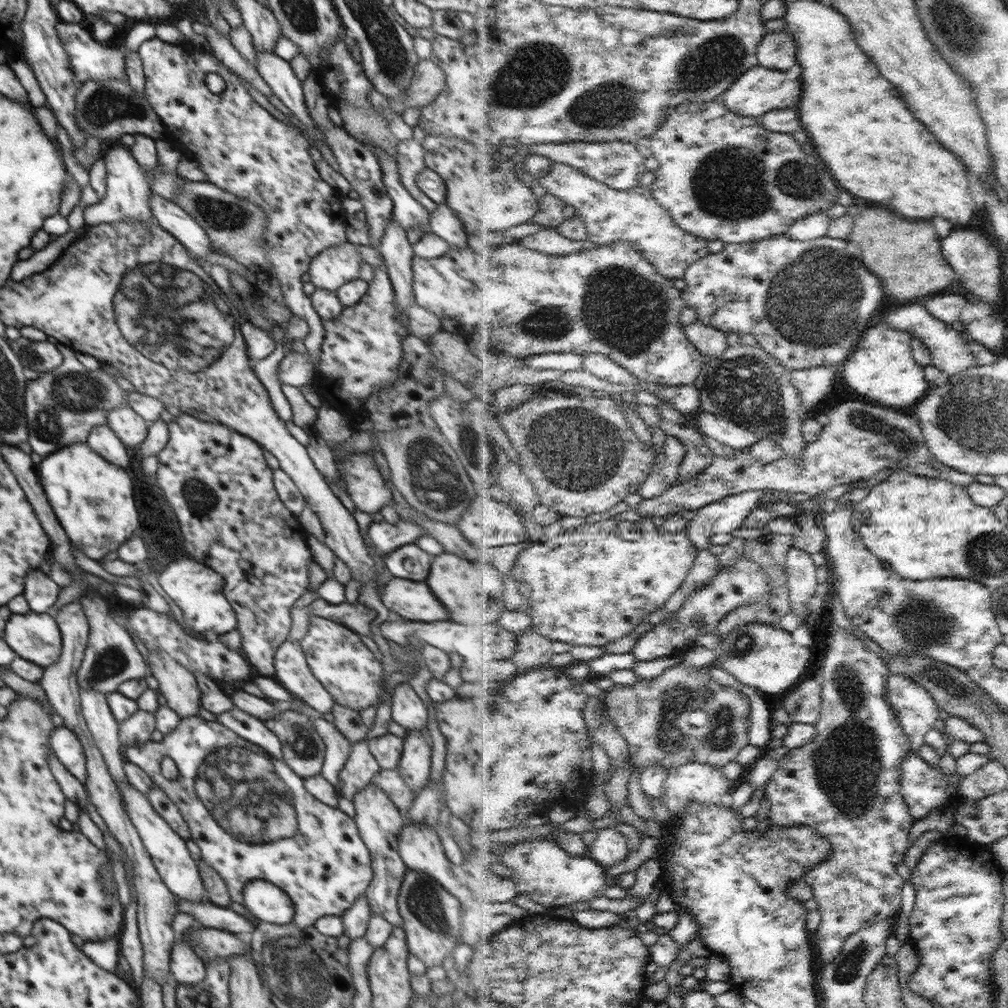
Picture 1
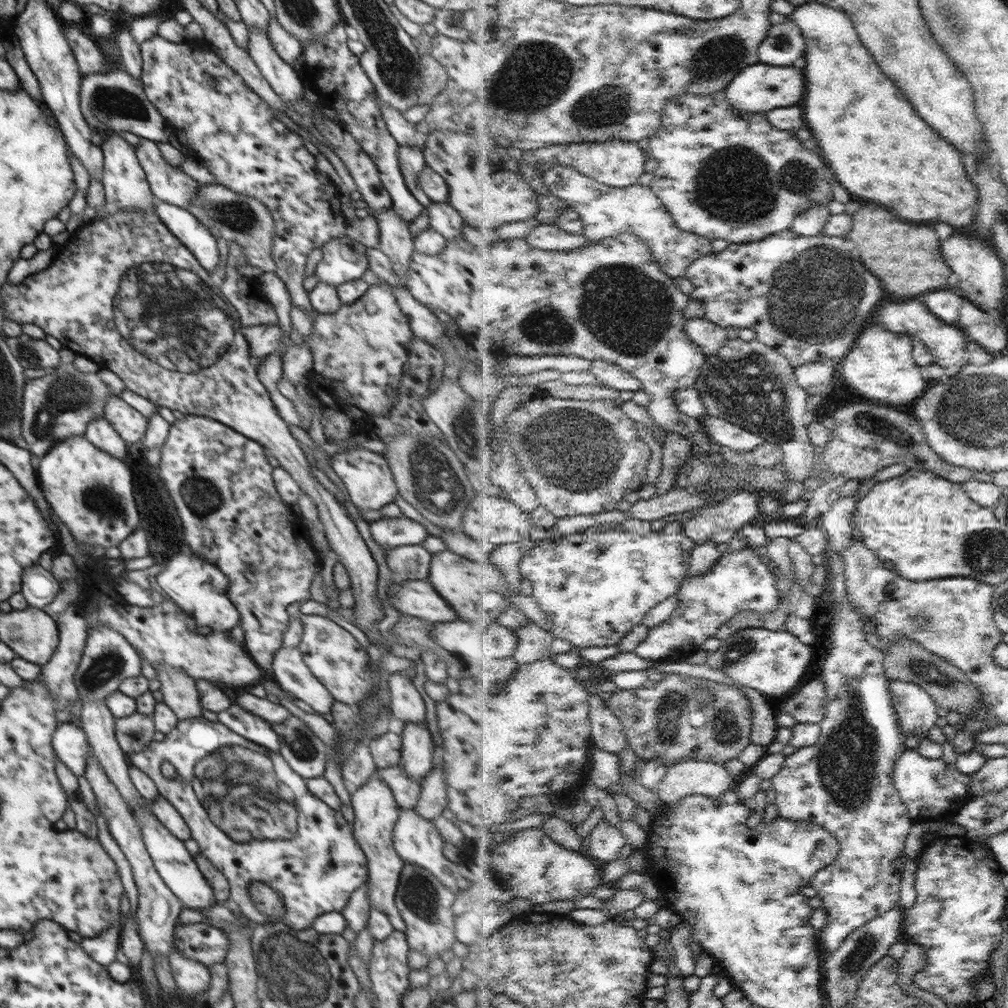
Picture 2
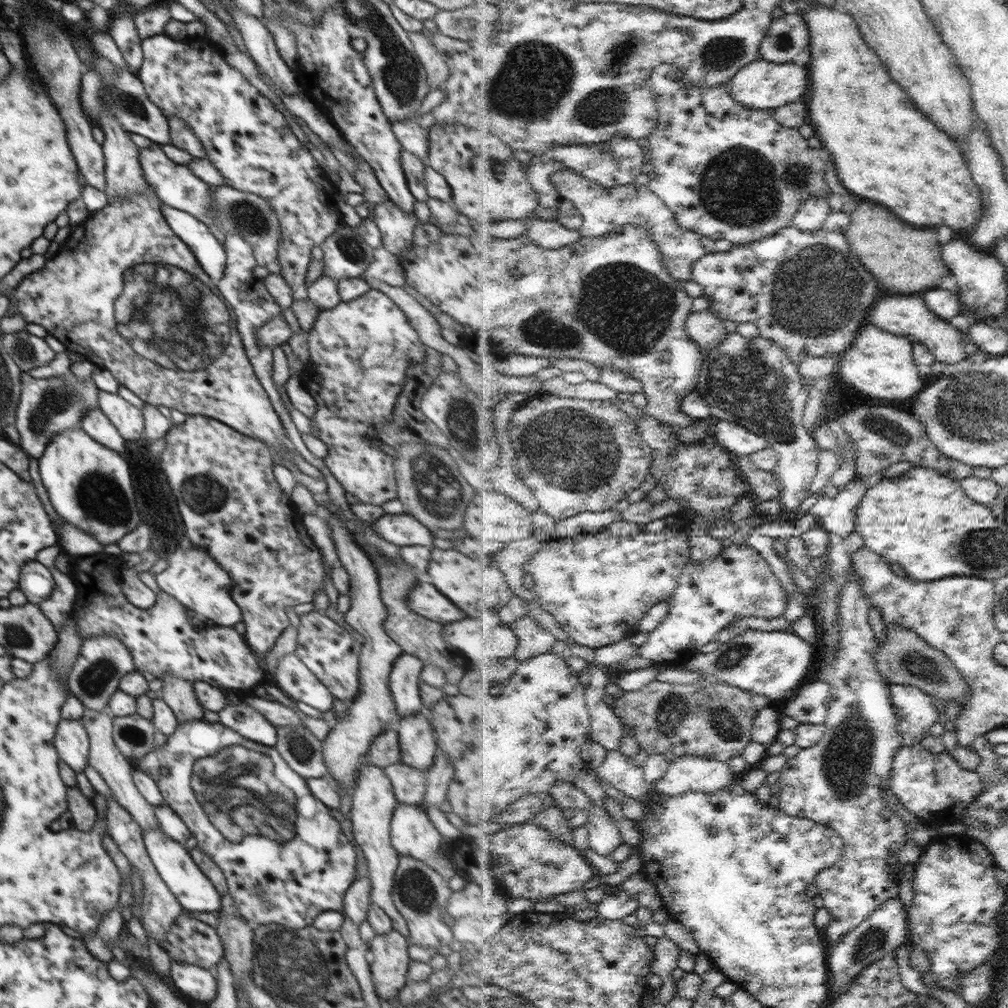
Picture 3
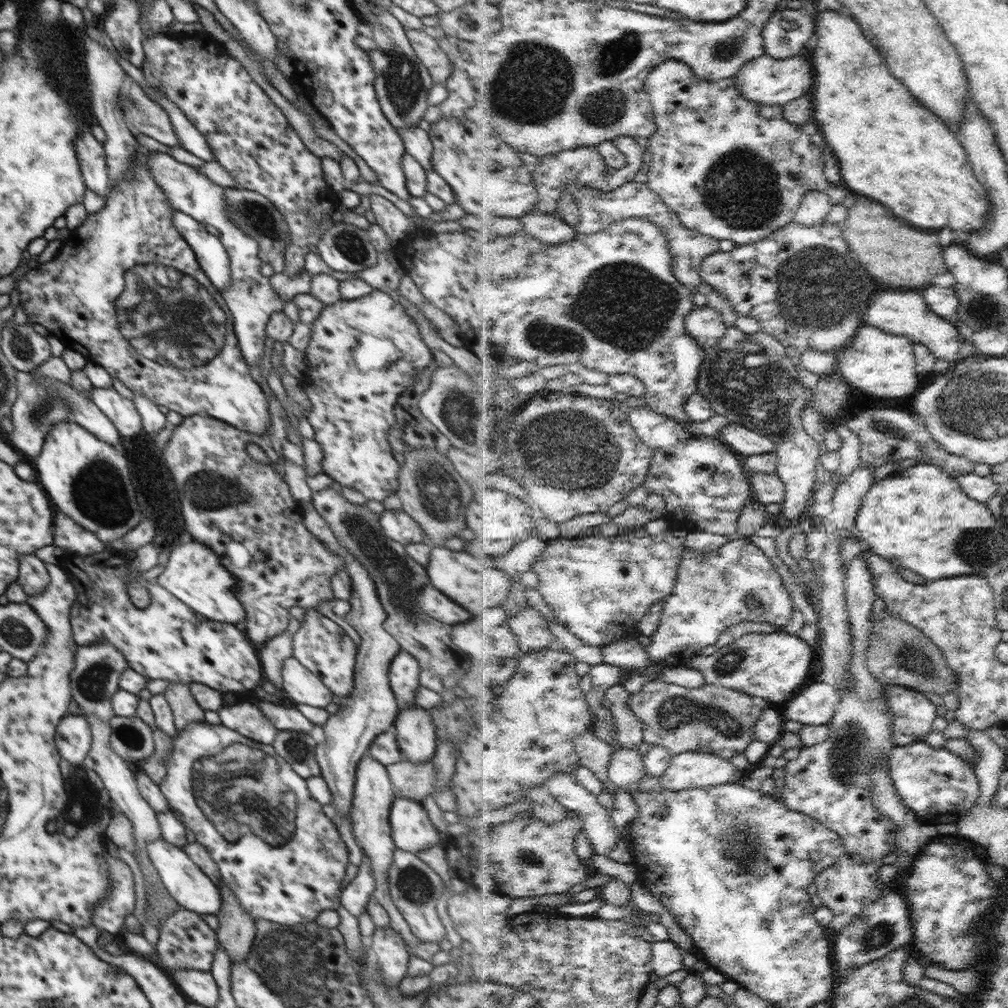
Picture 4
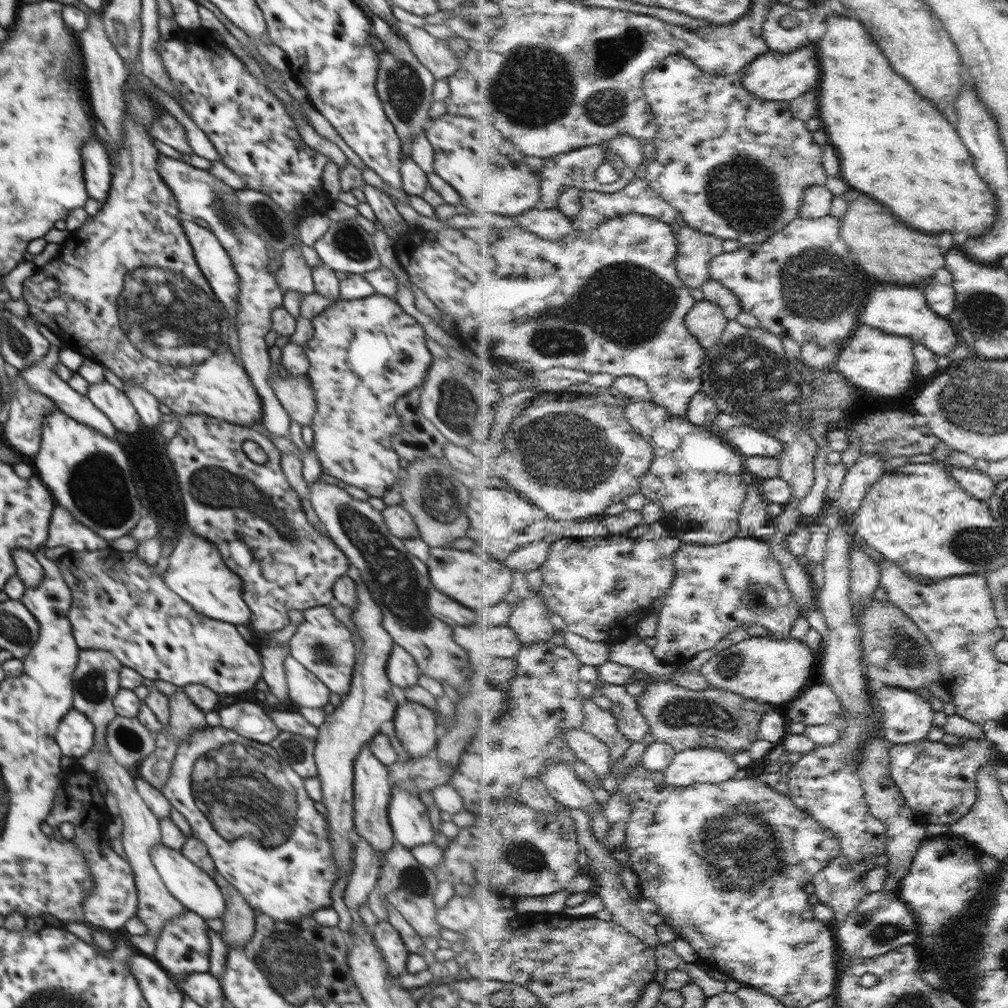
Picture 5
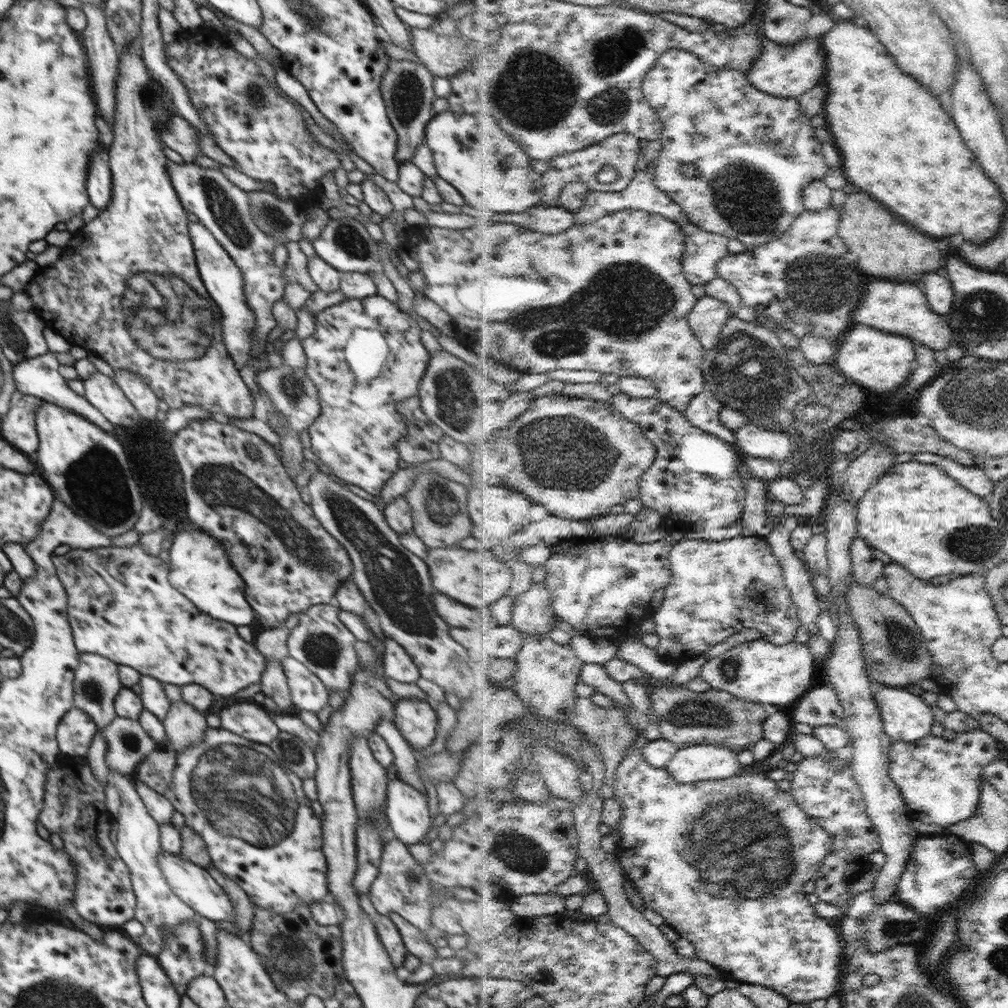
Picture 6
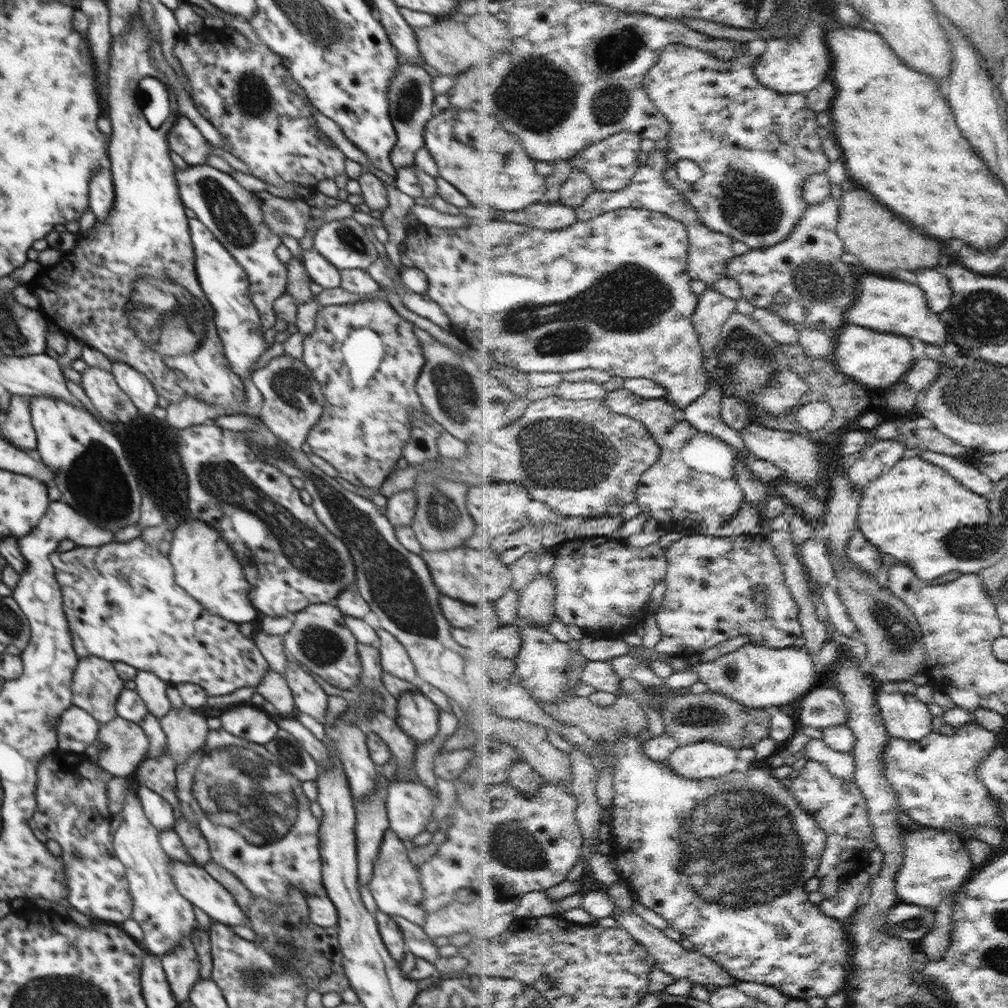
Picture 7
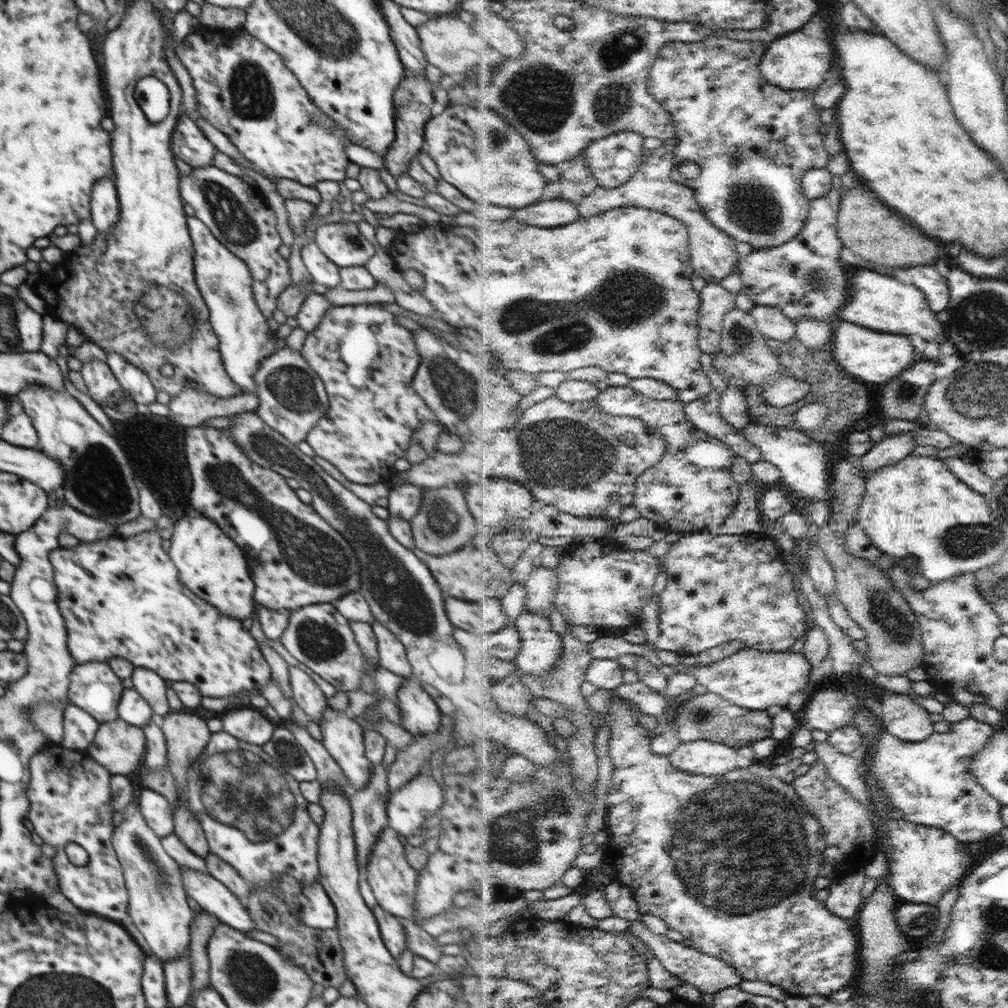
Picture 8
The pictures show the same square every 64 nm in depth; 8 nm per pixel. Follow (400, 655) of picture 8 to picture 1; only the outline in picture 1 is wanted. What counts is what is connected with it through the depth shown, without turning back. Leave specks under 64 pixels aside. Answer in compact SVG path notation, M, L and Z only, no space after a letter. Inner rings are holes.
M400 682L394 686L390 698L391 716L394 722L408 730L425 730L428 722L426 705L414 692L412 686Z

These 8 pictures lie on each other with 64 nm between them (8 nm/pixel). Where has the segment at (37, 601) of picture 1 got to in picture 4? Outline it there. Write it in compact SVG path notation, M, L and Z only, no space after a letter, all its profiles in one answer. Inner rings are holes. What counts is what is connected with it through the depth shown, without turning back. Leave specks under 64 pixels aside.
M36 555L20 556L17 582L28 597L43 592L50 583L50 576L44 562Z

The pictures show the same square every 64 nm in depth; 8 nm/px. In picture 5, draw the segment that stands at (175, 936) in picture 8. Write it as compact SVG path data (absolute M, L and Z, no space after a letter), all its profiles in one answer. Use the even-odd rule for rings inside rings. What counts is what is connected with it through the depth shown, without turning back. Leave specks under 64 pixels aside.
M96 740L96 744L91 749L91 752L80 758L82 768L86 772L95 772L100 770L107 785L107 790L114 793L116 801L118 801L119 814L122 818L122 848L126 854L134 874L134 882L138 892L137 916L146 926L147 933L130 938L130 942L136 948L139 954L153 957L156 952L156 942L160 936L162 926L169 922L172 918L180 916L187 912L187 908L172 896L168 891L160 873L156 870L150 856L150 850L161 843L161 829L159 826L159 818L154 816L149 806L146 806L144 799L138 794L135 785L135 772L133 770L126 770L124 766L118 764L118 760L112 758L106 744L101 744L100 740Z

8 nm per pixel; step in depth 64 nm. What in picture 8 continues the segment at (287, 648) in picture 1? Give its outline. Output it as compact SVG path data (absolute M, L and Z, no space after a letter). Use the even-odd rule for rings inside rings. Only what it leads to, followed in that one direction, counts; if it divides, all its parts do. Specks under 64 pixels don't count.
M289 666L289 680L293 698L300 708L316 722L328 707L328 700L318 684L298 666Z

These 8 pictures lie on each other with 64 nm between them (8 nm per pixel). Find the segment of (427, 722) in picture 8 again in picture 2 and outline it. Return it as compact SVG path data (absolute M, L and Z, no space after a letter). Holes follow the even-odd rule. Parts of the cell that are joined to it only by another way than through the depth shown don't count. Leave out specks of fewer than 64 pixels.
M426 722L406 723L401 734L402 752L399 766L414 779L425 778L432 772L435 745Z

